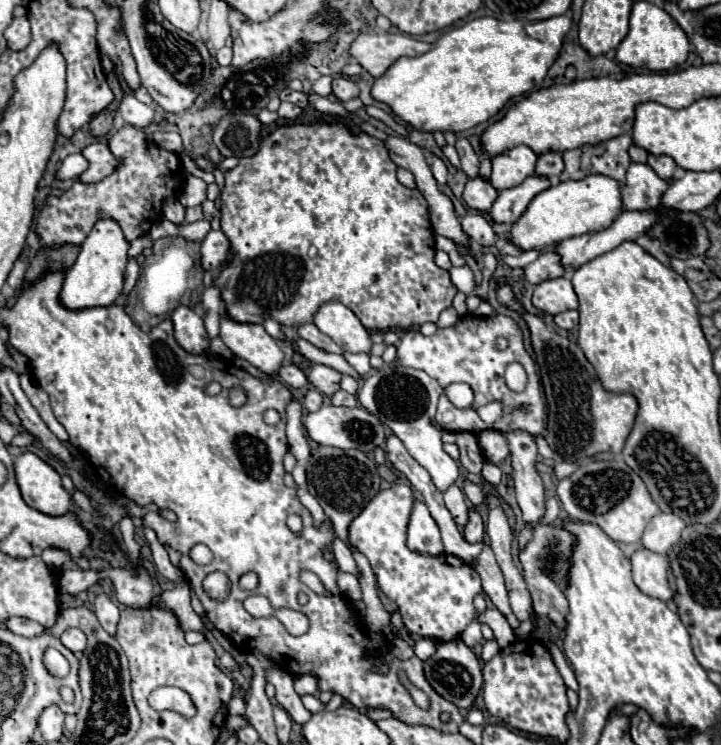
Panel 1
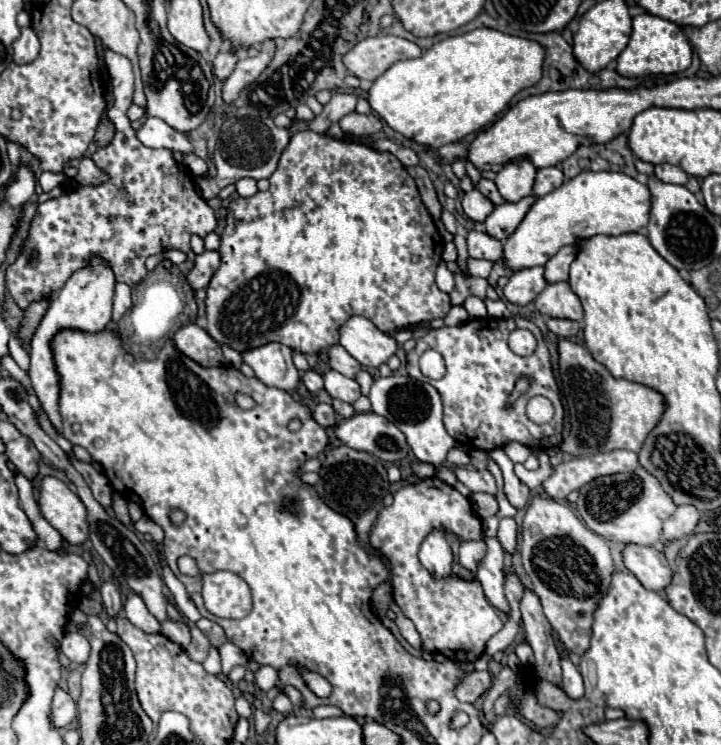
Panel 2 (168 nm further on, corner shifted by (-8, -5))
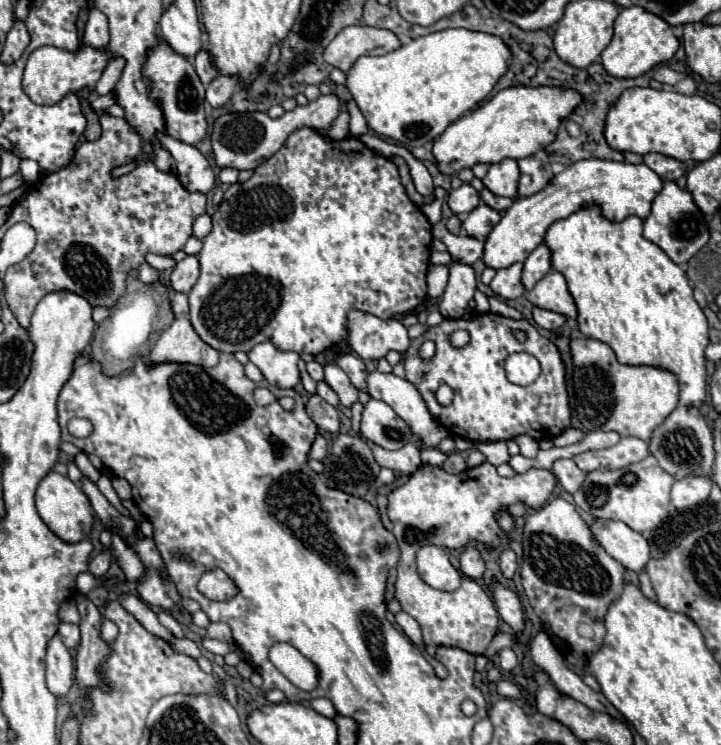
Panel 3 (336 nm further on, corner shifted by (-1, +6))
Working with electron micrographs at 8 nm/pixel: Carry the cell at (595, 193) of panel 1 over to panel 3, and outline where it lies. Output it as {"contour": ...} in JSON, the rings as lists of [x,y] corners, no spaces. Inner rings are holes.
{"contour":[[[603,159],[577,161],[573,165],[567,165],[563,173],[555,175],[553,181],[539,193],[513,201],[513,205],[501,215],[493,231],[485,237],[481,259],[495,271],[505,269],[513,263],[523,263],[527,255],[543,243],[543,235],[553,221],[569,217],[583,205],[599,205],[609,221],[623,221],[629,215],[645,219],[651,213],[651,201],[655,199],[655,193],[659,193],[659,189],[663,189],[663,179],[645,163],[633,165],[627,161],[617,163]]]}

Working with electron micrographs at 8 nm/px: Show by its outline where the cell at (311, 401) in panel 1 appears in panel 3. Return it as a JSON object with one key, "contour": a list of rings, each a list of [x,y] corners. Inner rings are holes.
{"contour":[[[313,395],[307,403],[307,415],[315,421],[315,425],[329,433],[339,433],[339,411],[337,407],[323,401],[319,395]]]}

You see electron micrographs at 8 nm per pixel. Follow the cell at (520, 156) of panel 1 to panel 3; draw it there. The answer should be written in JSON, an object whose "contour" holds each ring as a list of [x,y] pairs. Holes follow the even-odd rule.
{"contour":[[[503,159],[499,163],[493,163],[483,177],[483,185],[493,193],[501,197],[515,197],[517,195],[517,181],[519,181],[519,167],[515,159]]]}

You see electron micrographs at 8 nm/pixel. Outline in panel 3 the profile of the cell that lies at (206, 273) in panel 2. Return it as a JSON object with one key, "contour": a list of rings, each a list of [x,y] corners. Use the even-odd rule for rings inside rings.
{"contour":[[[187,255],[171,271],[171,287],[179,293],[189,293],[197,277],[199,277],[199,259],[195,255]]]}

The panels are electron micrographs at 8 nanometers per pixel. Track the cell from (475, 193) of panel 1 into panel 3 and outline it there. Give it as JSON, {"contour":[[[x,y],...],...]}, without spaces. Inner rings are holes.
{"contour":[[[463,183],[459,189],[449,191],[447,203],[455,215],[467,215],[469,211],[473,211],[479,205],[479,195],[471,185]]]}

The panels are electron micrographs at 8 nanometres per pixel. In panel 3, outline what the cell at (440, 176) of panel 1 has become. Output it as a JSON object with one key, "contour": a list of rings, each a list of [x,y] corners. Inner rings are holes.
{"contour":[[[435,189],[433,193],[433,201],[427,203],[425,207],[421,207],[421,211],[425,213],[425,217],[435,225],[439,219],[441,219],[441,205],[443,205],[443,199],[447,197],[447,191],[445,189]]]}

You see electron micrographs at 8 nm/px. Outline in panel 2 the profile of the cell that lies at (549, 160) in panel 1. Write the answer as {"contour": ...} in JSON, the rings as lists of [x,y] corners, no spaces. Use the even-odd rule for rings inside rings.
{"contour":[[[552,166],[552,168],[540,168],[536,174],[536,182],[534,182],[534,194],[540,198],[548,192],[552,192],[554,188],[560,188],[564,184],[564,174],[560,168]]]}

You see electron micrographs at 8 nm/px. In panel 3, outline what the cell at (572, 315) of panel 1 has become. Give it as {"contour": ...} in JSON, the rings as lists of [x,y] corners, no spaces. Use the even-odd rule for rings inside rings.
{"contour":[[[533,307],[533,319],[541,329],[549,329],[549,331],[559,329],[565,323],[563,315],[547,311],[547,309],[539,309],[539,307]]]}

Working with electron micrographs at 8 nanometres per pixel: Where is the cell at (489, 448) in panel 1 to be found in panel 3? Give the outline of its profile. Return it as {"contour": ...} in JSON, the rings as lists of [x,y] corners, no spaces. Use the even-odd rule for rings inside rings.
{"contour":[[[521,435],[521,437],[515,437],[515,441],[517,441],[517,445],[519,445],[519,449],[521,449],[521,455],[523,455],[523,457],[533,459],[533,457],[537,455],[539,445],[537,445],[537,441],[535,441],[533,437],[529,437],[529,435]]]}

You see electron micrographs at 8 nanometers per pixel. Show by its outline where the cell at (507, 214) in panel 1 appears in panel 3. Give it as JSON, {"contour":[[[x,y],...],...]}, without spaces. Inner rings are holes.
{"contour":[[[485,203],[477,205],[465,219],[463,219],[463,229],[469,237],[475,239],[485,239],[487,233],[491,233],[493,225],[499,221],[499,213],[491,207],[487,207]]]}

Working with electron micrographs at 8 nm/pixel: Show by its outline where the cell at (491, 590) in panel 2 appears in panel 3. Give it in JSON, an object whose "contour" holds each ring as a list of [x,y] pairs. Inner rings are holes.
{"contour":[[[495,583],[495,591],[493,591],[493,597],[495,597],[495,607],[501,615],[501,619],[515,631],[515,633],[521,633],[525,629],[525,615],[523,615],[523,609],[521,609],[521,603],[519,603],[519,597],[505,589],[503,585]]]}

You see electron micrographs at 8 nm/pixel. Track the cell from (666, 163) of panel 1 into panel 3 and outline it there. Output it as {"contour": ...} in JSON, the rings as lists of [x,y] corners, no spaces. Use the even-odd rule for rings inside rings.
{"contour":[[[647,153],[645,155],[645,165],[649,169],[653,169],[663,181],[675,181],[681,175],[685,175],[685,163],[681,163],[673,157],[661,155],[661,153]]]}

